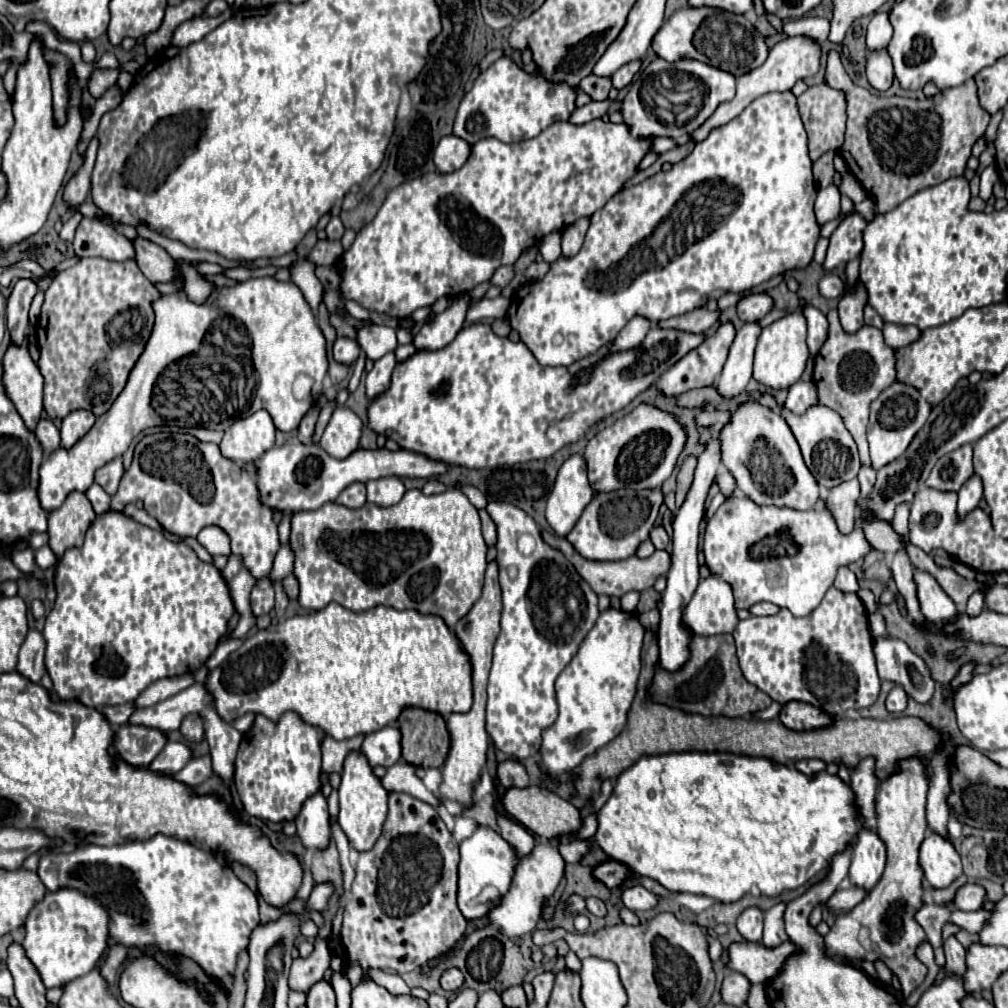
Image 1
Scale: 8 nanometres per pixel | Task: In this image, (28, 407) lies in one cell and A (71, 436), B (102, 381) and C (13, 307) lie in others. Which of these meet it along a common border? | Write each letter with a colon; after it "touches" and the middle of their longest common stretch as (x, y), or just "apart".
A: apart
B: touches (43, 384)
C: touches (16, 344)

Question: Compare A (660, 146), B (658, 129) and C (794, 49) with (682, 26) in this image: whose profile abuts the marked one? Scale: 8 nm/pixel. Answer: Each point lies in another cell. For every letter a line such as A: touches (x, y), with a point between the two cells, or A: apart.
A: apart
B: touches (699, 61)
C: touches (753, 69)

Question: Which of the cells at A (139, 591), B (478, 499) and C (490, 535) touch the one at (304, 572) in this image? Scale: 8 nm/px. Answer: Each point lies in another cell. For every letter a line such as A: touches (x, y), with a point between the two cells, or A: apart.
A: apart
B: touches (466, 497)
C: touches (481, 528)

